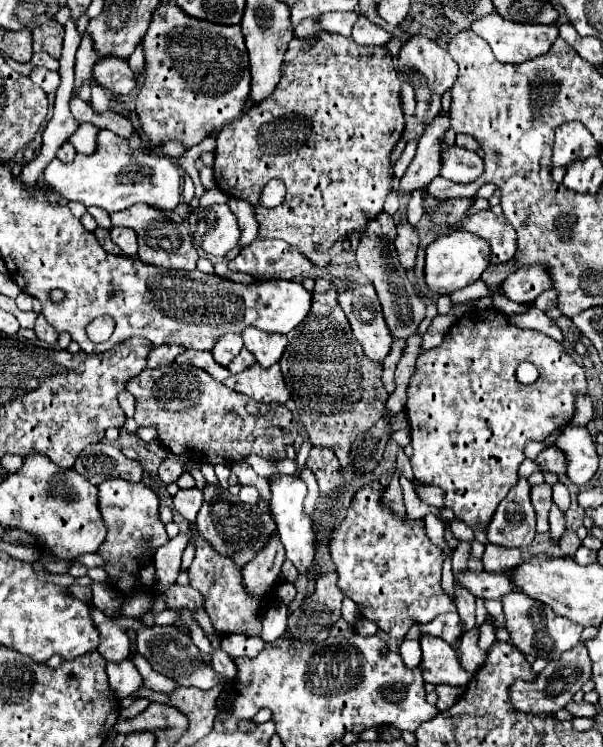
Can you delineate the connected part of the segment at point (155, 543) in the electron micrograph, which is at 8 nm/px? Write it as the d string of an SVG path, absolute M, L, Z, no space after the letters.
M108 479L98 487L98 509L102 513L104 525L108 529L106 543L100 545L98 555L104 557L110 579L106 581L110 587L118 589L120 593L130 593L132 589L152 589L154 587L154 561L152 555L144 553L144 541L152 541L152 549L158 549L168 541L164 531L164 523L158 517L158 495L146 487L144 483L130 483L124 479Z

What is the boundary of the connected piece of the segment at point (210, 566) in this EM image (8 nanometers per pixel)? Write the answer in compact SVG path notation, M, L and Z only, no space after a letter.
M192 533L190 541L196 545L196 555L192 561L192 567L188 571L190 585L202 593L204 597L204 609L214 625L216 631L222 633L250 633L250 635L260 635L262 623L258 621L260 609L262 609L262 599L250 597L242 585L242 569L234 565L228 557L220 557L200 535Z

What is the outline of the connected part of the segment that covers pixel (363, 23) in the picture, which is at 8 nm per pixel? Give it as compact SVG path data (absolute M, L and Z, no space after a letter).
M360 17L352 29L352 39L358 45L368 45L368 47L384 47L392 35L388 31L384 31L382 27L370 23L366 17Z

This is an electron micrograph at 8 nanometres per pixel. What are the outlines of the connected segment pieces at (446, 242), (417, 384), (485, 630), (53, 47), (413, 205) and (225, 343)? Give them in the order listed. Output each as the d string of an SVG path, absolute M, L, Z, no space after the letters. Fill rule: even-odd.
M450 231L448 235L438 237L426 247L426 263L424 263L424 275L426 285L436 295L450 295L474 281L480 279L480 275L490 265L490 247L480 237L466 233L466 231Z
M474 309L474 313L466 313L450 327L440 347L418 357L416 373L408 385L406 413L410 443L414 447L410 457L414 477L442 487L446 491L446 507L450 507L458 519L470 527L482 525L486 529L498 503L518 481L524 445L528 441L542 441L546 435L556 433L560 425L568 423L574 415L576 393L586 393L584 369L556 339L540 331L514 327L494 309ZM522 361L530 361L538 367L540 375L534 385L524 385L516 379L516 367Z
M484 623L484 625L480 627L478 647L480 647L482 651L488 651L488 649L490 649L490 645L494 643L494 639L496 639L496 635L494 635L494 627L492 627L492 625L488 625L488 623Z
M50 19L48 23L32 29L32 35L34 35L34 51L46 51L54 59L60 59L64 27L56 19Z
M414 189L410 193L410 201L408 201L408 219L412 225L418 225L418 221L422 219L422 195L426 193L426 189Z
M228 333L228 335L224 335L224 337L218 339L216 347L212 349L212 357L214 357L214 361L218 365L226 367L240 353L242 347L244 347L242 345L242 337L240 335L234 335L234 333Z

